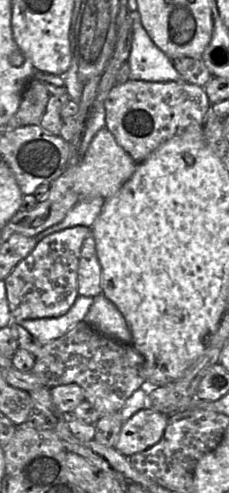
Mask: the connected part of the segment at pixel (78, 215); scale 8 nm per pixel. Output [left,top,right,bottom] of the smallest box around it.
[34,197,105,242]

